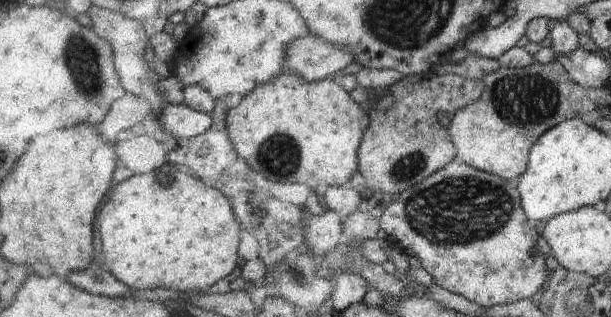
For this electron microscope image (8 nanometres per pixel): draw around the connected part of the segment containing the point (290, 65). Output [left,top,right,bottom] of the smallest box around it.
[285,33,356,82]

